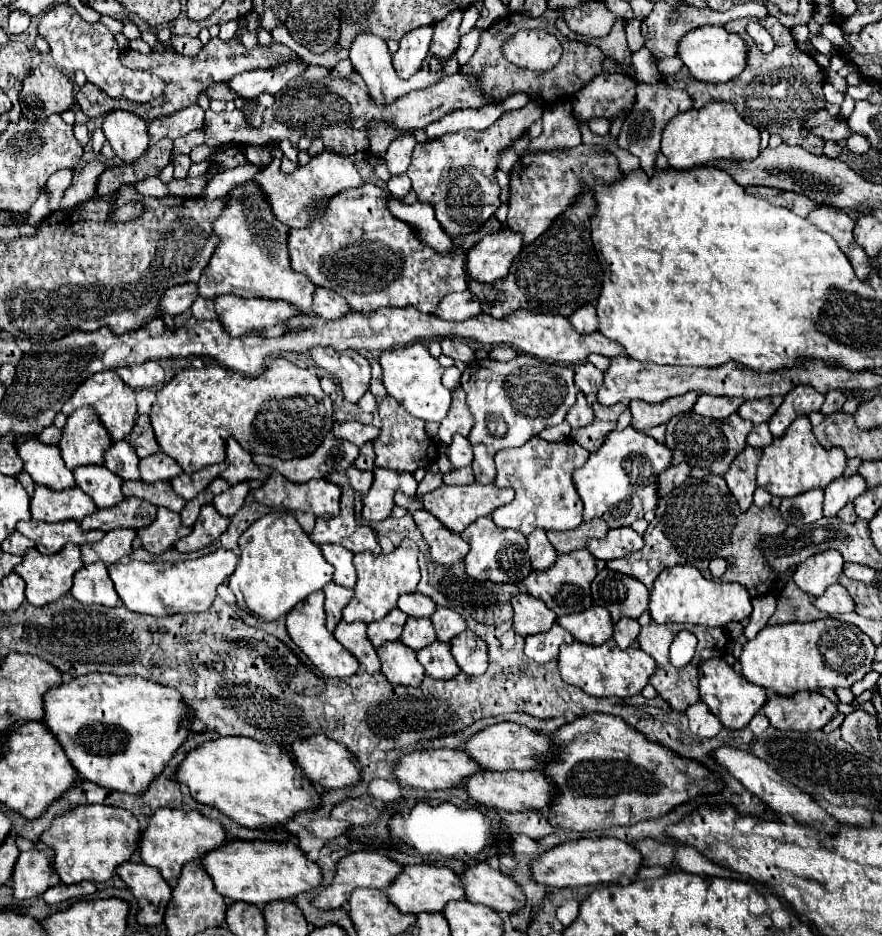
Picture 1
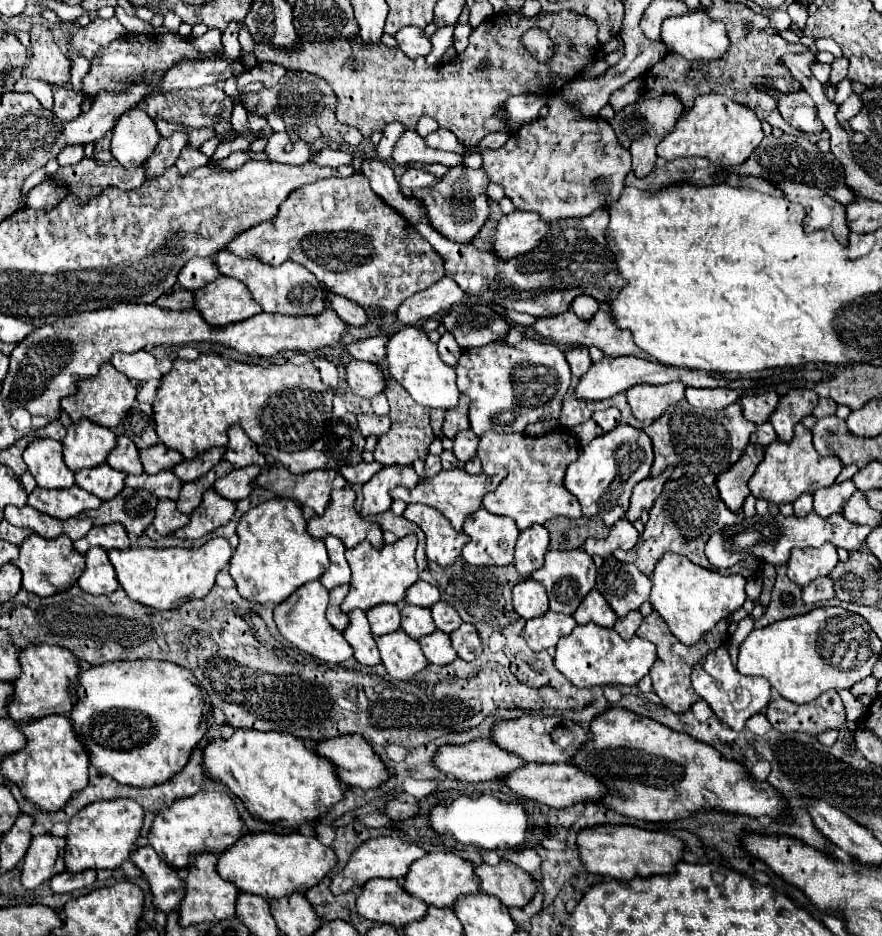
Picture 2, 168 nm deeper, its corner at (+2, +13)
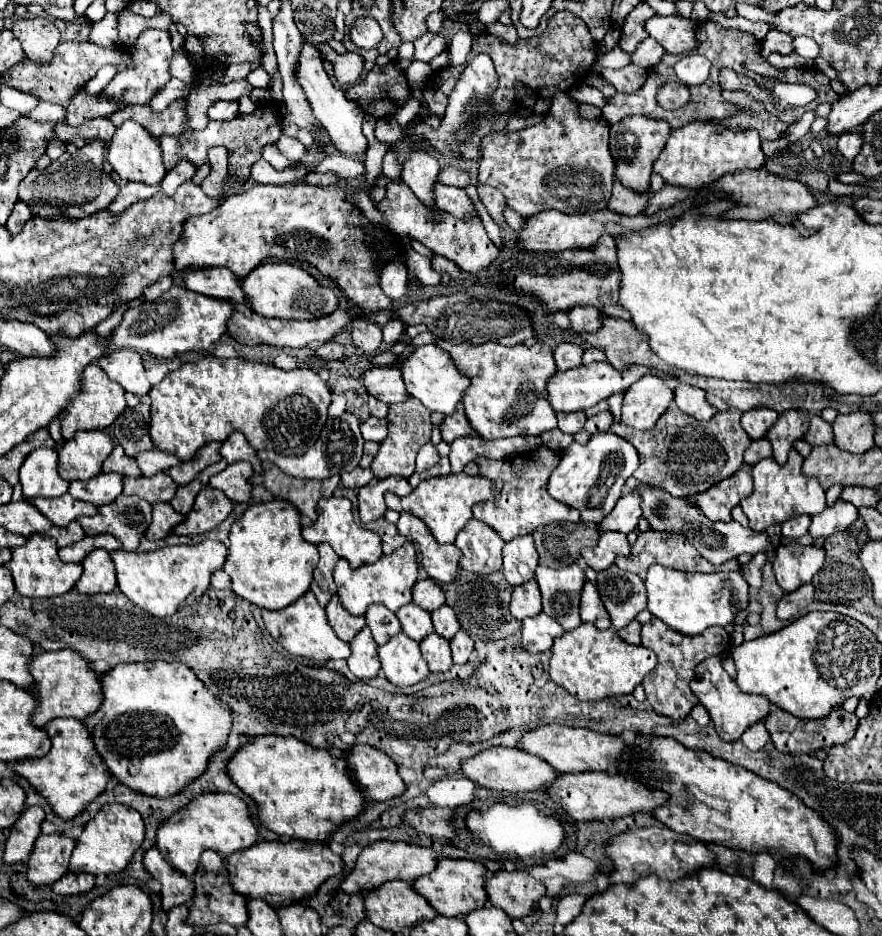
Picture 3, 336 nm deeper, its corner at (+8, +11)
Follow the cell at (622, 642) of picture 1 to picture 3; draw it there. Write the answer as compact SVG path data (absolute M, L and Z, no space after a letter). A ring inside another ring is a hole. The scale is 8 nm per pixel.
M633 620L631 624L627 624L623 630L617 632L625 642L629 644L641 644L641 624L637 620Z

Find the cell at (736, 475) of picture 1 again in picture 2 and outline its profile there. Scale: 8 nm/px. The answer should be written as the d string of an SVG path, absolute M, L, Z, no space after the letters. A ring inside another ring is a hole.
M749 444L745 448L745 456L741 456L741 460L737 460L737 464L729 468L729 472L723 472L717 478L721 500L727 504L729 510L733 512L741 510L745 498L749 496L747 482L761 460L763 460L763 448L757 444Z

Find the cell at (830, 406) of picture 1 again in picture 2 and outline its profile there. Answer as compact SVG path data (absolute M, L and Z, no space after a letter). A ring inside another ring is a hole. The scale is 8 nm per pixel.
M819 400L815 410L813 410L813 416L815 418L823 418L823 416L831 416L835 414L837 410L837 404L833 404L833 400Z

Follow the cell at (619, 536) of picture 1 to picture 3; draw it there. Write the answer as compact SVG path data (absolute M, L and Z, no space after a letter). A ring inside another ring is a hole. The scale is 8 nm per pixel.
M603 532L599 538L599 544L595 548L585 548L581 552L583 560L597 572L607 570L617 556L627 556L631 550L631 544L627 542L627 536L621 532Z

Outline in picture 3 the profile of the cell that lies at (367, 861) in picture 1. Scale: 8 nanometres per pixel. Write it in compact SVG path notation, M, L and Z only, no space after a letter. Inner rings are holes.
M389 840L373 842L359 854L355 870L343 880L341 888L347 894L363 894L363 896L367 896L375 886L381 886L383 882L389 882L389 880L415 882L419 876L429 874L431 870L435 870L437 862L439 862L439 856L431 848L415 846L415 844L409 844L409 842L389 842Z

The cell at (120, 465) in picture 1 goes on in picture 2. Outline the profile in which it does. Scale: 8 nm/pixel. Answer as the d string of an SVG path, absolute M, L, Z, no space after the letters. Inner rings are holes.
M119 436L115 448L107 456L107 464L125 474L141 474L143 464L139 462L139 450L127 436Z

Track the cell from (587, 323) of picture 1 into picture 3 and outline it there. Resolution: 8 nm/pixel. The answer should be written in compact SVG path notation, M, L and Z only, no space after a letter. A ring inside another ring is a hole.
M575 306L569 312L573 332L593 332L601 326L601 314L593 306Z

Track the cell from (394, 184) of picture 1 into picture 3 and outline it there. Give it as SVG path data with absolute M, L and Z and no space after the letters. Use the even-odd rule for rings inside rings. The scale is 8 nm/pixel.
M435 184L435 200L437 206L445 212L449 212L455 218L471 218L471 216L479 216L477 208L473 204L473 200L469 198L469 194L461 188L453 188L453 186L443 186L443 184Z

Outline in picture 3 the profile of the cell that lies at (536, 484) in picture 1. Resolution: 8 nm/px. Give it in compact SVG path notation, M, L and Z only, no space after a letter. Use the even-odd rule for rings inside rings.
M541 446L535 452L519 454L509 460L491 460L491 458L477 458L481 474L489 480L501 480L503 490L499 502L481 502L473 508L473 518L491 526L505 542L531 534L535 528L545 526L549 522L579 522L579 512L567 504L557 502L547 492L547 480L551 472L559 464L559 452L547 446Z

